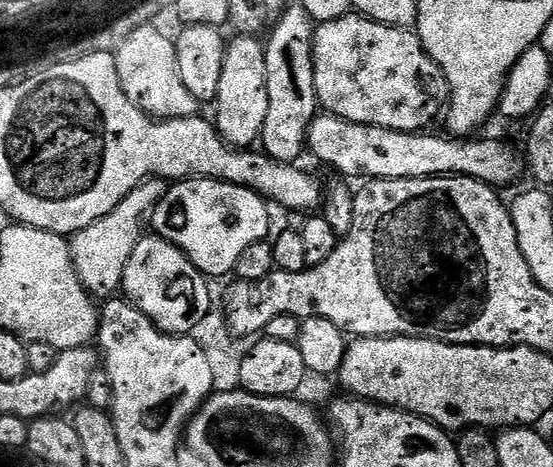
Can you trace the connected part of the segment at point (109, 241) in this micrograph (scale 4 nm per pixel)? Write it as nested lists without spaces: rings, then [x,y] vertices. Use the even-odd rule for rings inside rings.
[[[150,179],[142,182],[110,214],[71,238],[72,262],[85,290],[90,295],[108,297],[123,286],[125,266],[137,248],[138,241],[143,238],[146,216],[149,216],[164,199],[166,191],[167,188],[161,180]]]

